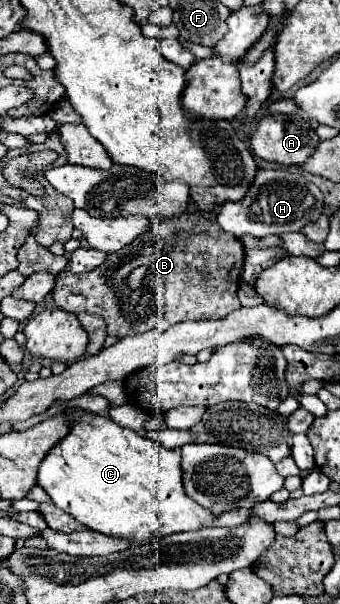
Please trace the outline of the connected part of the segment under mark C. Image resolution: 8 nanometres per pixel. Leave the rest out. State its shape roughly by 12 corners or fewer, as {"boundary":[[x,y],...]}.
{"boundary":[[82,410],[38,484],[138,548],[216,520],[180,450]]}

